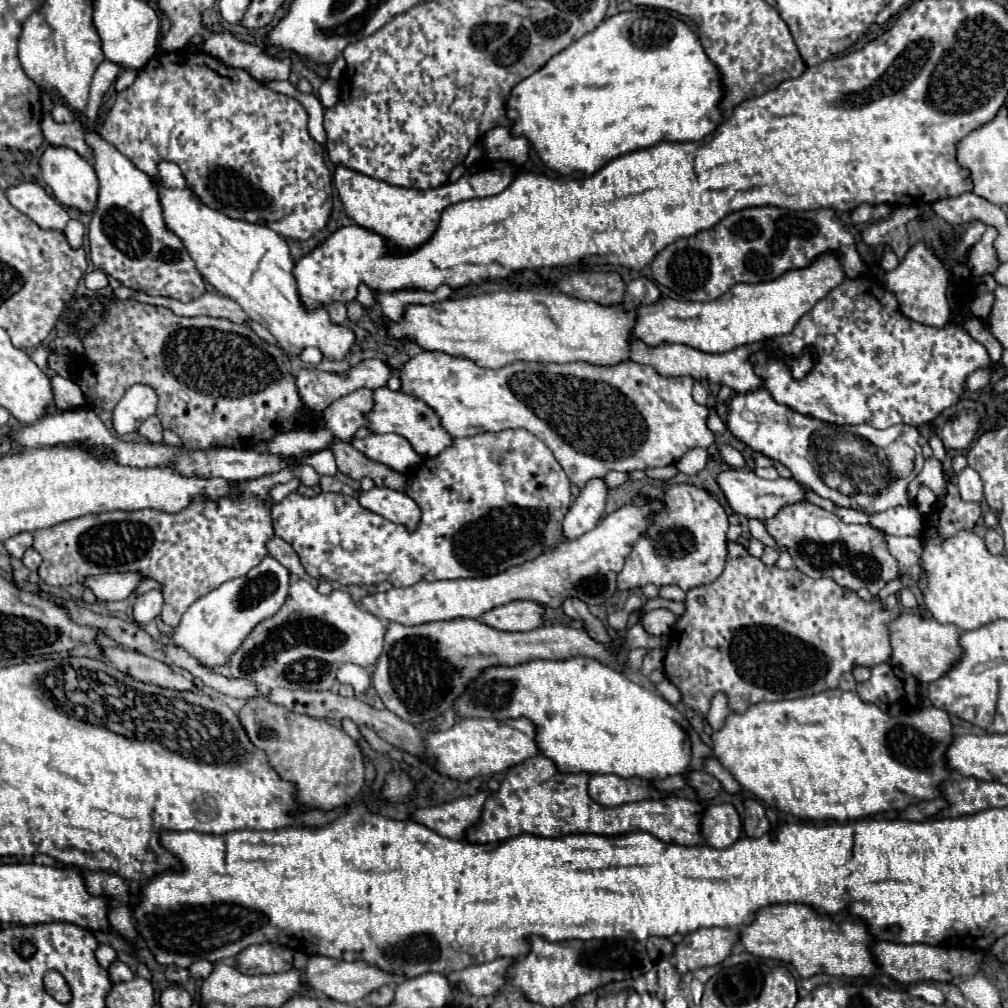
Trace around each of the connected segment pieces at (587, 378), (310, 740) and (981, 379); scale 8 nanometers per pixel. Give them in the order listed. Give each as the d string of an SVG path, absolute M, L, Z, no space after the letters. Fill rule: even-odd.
M422 351L416 357L412 357L400 373L400 381L402 381L402 393L408 393L416 399L422 399L424 403L428 403L438 417L442 419L442 427L456 439L456 437L470 437L470 435L478 435L484 431L504 431L504 429L526 429L530 433L534 433L540 441L544 441L550 451L554 453L556 461L562 465L562 469L566 471L566 475L570 477L572 483L576 483L578 487L584 487L584 483L592 477L604 477L608 471L636 471L636 469L648 469L648 467L666 467L666 465L674 465L678 463L678 459L694 449L694 447L704 447L708 449L714 443L714 433L706 427L706 417L708 417L708 407L698 405L692 399L692 377L660 377L652 367L648 365L638 365L638 363L620 363L614 367L596 367L590 363L566 363L566 365L556 365L556 363L526 363L526 361L516 361L512 365L500 367L500 369L484 369L480 365L476 365L472 359L466 357L452 357L440 351Z
M264 697L250 699L238 713L250 741L266 751L270 765L282 779L296 783L298 799L306 807L334 809L350 803L362 789L366 769L358 743L326 719L290 713Z
M986 369L986 371L974 371L974 373L966 379L964 387L966 387L966 391L978 391L978 389L982 389L984 385L988 385L988 381L990 381L990 371L988 371L988 369Z

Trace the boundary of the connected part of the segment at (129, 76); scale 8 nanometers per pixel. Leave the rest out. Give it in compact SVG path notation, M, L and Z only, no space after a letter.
M126 69L126 71L122 71L122 73L118 75L118 79L116 79L116 91L122 91L122 89L130 87L136 77L138 77L138 71L136 71L136 69Z

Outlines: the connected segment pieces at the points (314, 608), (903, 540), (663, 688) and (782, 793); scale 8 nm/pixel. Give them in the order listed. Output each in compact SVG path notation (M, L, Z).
M292 581L290 593L282 609L258 623L254 633L238 647L230 659L232 677L246 677L258 685L260 693L274 687L286 689L332 689L336 685L336 669L342 663L370 667L378 663L386 623L358 609L346 591L322 595L308 581Z
M878 529L878 531L884 535L888 551L898 561L902 575L908 575L914 581L920 581L924 577L922 543L920 543L920 539L918 537L896 537L896 535L884 533L882 529Z
M664 679L662 683L658 683L658 685L656 685L656 691L658 691L666 701L670 701L672 705L678 705L678 703L680 703L680 693L678 693L678 689L676 689L668 679Z
M828 689L810 697L798 697L792 701L774 701L774 703L758 703L752 705L746 713L732 713L728 715L724 727L720 731L716 731L712 735L714 739L714 755L718 757L718 761L724 765L724 769L730 771L730 775L742 785L742 789L750 791L754 797L766 801L768 805L778 807L784 813L792 813L794 817L800 819L834 819L834 821L856 821L860 817L866 815L874 815L880 811L890 811L890 809L906 809L908 805L920 803L920 801L932 801L936 797L942 795L942 783L946 783L948 779L954 777L954 769L948 765L946 753L948 747L954 741L952 735L952 723L946 711L936 709L936 707L928 707L928 709L920 709L920 711L912 711L906 715L898 715L892 717L886 711L882 711L878 705L874 703L866 703L858 697L856 691L842 691L842 689Z

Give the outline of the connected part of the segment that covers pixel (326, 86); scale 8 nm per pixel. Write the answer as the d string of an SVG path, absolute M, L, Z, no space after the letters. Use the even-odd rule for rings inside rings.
M326 79L318 91L318 97L324 107L332 107L338 103L338 83L334 79Z

